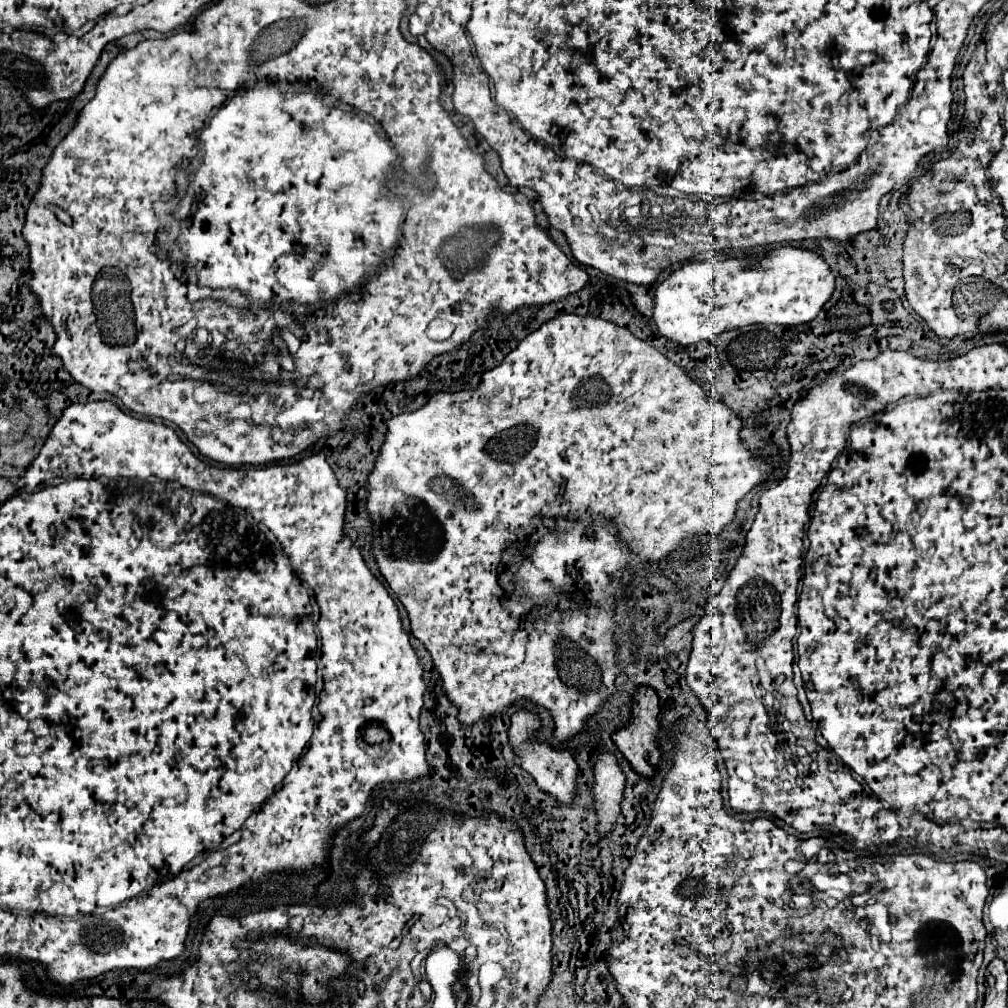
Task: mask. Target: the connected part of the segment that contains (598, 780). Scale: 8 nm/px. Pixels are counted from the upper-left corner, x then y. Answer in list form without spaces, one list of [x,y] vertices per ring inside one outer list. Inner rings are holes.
[[[601,752],[597,764],[595,764],[595,808],[599,818],[599,836],[605,836],[611,832],[617,816],[619,816],[619,802],[623,798],[625,788],[625,776],[617,764],[617,758],[613,752]]]

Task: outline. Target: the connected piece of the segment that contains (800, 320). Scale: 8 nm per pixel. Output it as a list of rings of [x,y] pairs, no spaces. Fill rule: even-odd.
[[[793,246],[771,250],[769,258],[753,268],[735,258],[689,262],[657,286],[653,320],[665,338],[689,346],[749,324],[797,326],[811,322],[831,298],[833,288],[835,276],[823,258]]]

